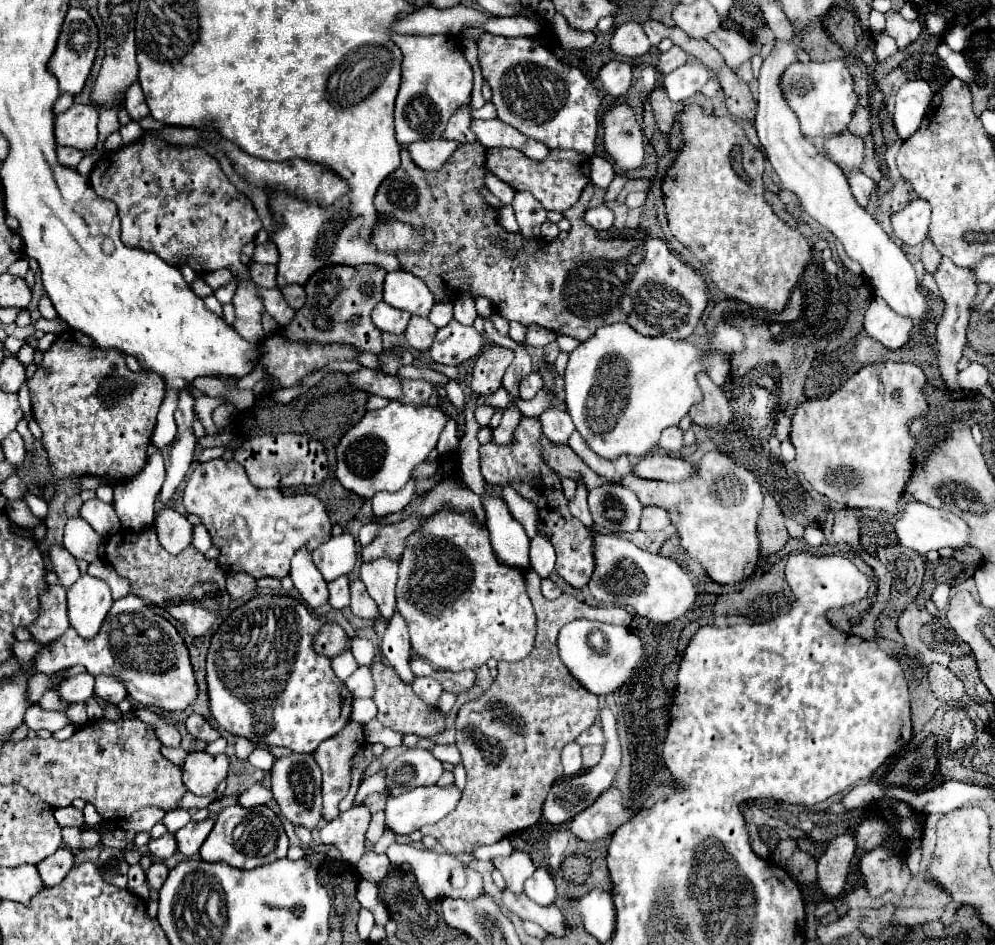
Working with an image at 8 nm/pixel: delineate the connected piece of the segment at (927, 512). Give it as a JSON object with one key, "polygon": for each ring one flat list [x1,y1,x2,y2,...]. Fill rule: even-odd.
{"polygon":[[913,501,913,503,905,505,903,515,895,523,895,531,897,531,899,543,903,547,913,549,921,555,925,555,929,551,939,551,941,547,953,547,953,549,961,551,961,549,969,547,969,537,971,537,971,529,963,519,959,519,957,515,951,515,949,511,933,509,925,503,919,503,919,501]]}

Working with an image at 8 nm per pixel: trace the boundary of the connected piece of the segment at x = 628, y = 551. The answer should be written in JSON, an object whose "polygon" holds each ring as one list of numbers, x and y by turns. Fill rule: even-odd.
{"polygon":[[595,535,597,567,591,577,589,589,593,597,605,605,633,607,637,615,647,617,657,625,667,625,683,617,697,599,697,589,693,579,679,569,677,561,663,555,653,555,639,549,617,535]]}

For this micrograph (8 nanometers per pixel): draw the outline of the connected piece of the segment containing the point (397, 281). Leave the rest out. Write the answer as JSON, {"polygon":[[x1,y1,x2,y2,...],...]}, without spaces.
{"polygon":[[407,271,387,273,383,301,417,317,427,317,431,307,435,305,435,297,427,289,427,285]]}

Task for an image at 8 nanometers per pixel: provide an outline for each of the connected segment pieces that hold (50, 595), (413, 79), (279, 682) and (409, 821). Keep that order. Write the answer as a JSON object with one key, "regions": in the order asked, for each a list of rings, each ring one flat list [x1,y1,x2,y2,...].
{"regions":[[[55,585,49,587,49,591,43,595,39,623,35,623,35,627,29,627,35,641,47,643,49,639,57,639,69,627,65,591,65,587]],[[393,35,395,43,403,51,403,75,401,75,401,89,395,101,395,135,401,145,415,143,419,139,439,139,445,131,449,117,463,105,471,101,473,89,473,71,471,65,465,61,463,51,457,45,457,39,451,35]],[[263,595,263,597,253,597,251,601,243,603,241,607,237,607,217,629,217,633,211,639,211,647,209,647,209,655,207,655,207,685,209,685,209,703,211,703,211,713,217,719,217,723,229,731,231,735,239,735,239,737,247,737,253,743,267,743,267,745,279,745,279,747,287,747,295,753,313,753,319,743,323,743,325,739,337,735,351,719,351,705,353,705,353,695,349,693,349,689,345,687,345,683,335,675,333,667,331,667,331,659,327,655,319,655,313,647,313,639,315,635,321,631,321,627,327,623,325,617,315,617,309,607,293,597,287,595]],[[431,785,431,787,415,787,413,791,407,791,399,797,389,797,387,799,387,807,385,807,385,825,389,829,393,829,399,835,407,835,413,833,417,829,421,829,423,825,433,825,439,823,441,819,445,819,449,813,453,813,457,809,461,801,461,791,457,785,449,785,449,787,439,787,439,785]]]}

